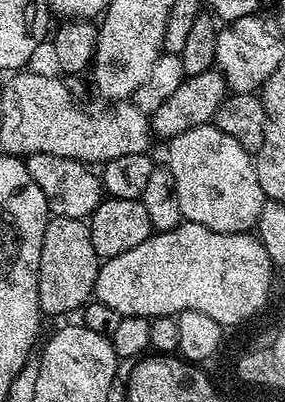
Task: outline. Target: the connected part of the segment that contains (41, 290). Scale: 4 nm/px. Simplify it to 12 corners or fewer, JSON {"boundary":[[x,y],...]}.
{"boundary":[[52,216],[41,239],[39,312],[82,310],[101,259],[86,220]]}

